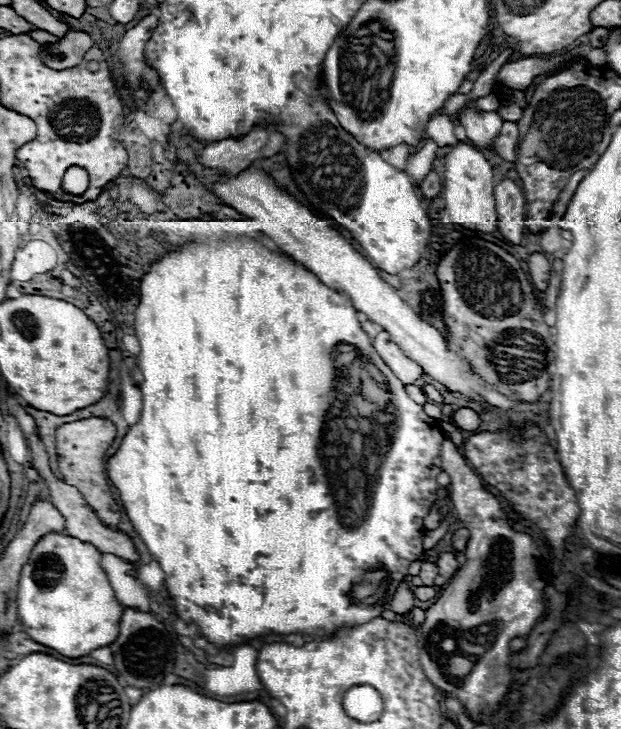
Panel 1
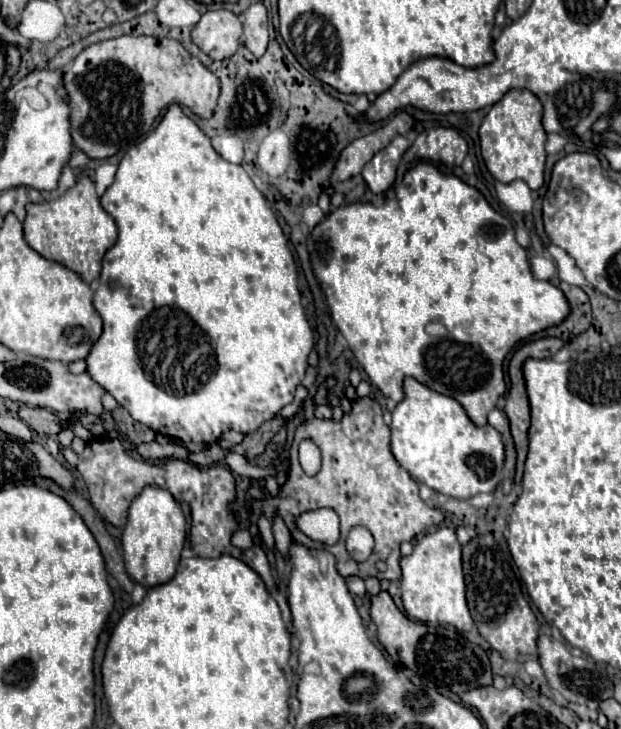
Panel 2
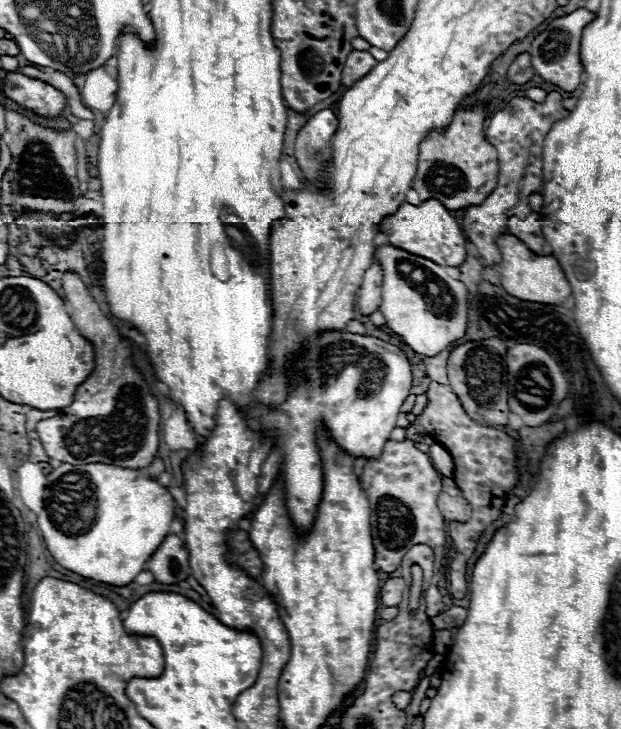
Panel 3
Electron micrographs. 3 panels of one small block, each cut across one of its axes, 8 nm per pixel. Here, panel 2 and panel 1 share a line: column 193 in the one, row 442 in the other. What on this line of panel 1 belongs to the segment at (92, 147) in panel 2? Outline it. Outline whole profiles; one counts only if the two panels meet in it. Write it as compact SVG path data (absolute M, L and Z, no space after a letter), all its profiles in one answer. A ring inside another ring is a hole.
M98 416L68 422L56 428L56 450L60 458L58 464L60 464L62 482L76 486L76 490L82 494L86 504L108 526L118 526L120 514L122 514L122 506L116 502L112 484L106 474L106 462L104 462L106 450L112 444L114 436L116 436L116 426L108 418L98 418Z

